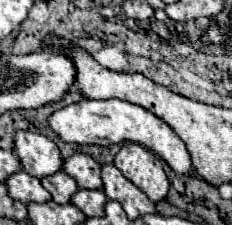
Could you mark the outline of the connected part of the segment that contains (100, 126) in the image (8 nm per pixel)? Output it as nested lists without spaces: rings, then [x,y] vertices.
[[[82,99],[78,103],[66,105],[52,115],[48,115],[48,125],[50,129],[66,143],[76,143],[76,145],[114,145],[114,143],[140,143],[160,155],[176,173],[180,175],[192,175],[192,161],[188,155],[188,149],[184,141],[154,113],[146,111],[140,105],[132,105],[120,99],[106,99],[106,101],[96,101],[96,99]]]

